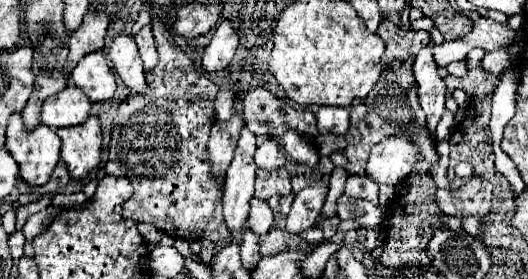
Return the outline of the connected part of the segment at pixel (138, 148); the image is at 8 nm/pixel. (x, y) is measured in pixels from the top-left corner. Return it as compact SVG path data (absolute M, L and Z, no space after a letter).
M152 19L152 31L156 37L160 61L154 69L146 71L146 91L142 95L128 95L120 103L118 115L112 121L112 141L108 147L108 163L104 165L104 169L108 175L128 177L134 187L132 197L122 203L122 215L126 219L134 219L136 223L150 223L174 239L210 239L214 243L220 239L230 239L220 213L222 191L212 185L210 161L206 155L210 127L216 121L214 97L218 93L218 87L196 69L194 61L186 53L182 53L178 45L174 45L174 39L162 19Z

